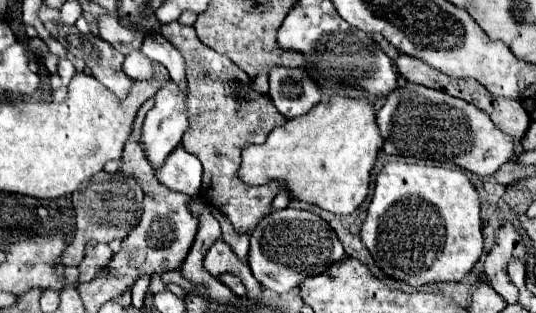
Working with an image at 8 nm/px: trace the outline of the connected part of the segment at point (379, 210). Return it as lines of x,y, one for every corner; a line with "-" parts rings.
386,163
376,177
360,237
388,277
406,281
412,287
434,281
460,281
482,255
478,191
462,169

